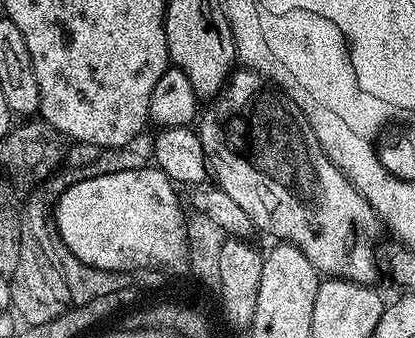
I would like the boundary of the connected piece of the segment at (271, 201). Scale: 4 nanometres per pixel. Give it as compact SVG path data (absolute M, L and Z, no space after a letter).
M236 69L233 70L230 82L225 86L224 90L205 107L208 108L205 111L203 108L202 114L198 119L198 124L200 123L198 134L204 150L204 162L208 165L215 186L222 188L246 212L246 217L250 217L253 228L257 232L265 231L266 234L273 235L273 240L292 243L298 249L302 249L302 253L306 253L306 261L310 261L310 265L314 265L314 269L319 271L321 276L334 279L349 279L355 283L365 282L368 276L364 275L368 275L372 271L372 246L375 245L380 231L382 232L381 221L374 213L370 201L366 201L366 197L362 197L362 193L358 193L358 189L354 189L351 181L328 160L322 145L318 145L318 137L314 137L314 131L310 129L306 117L296 107L294 100L288 99L272 80L265 77L265 75L261 75L259 71Z

